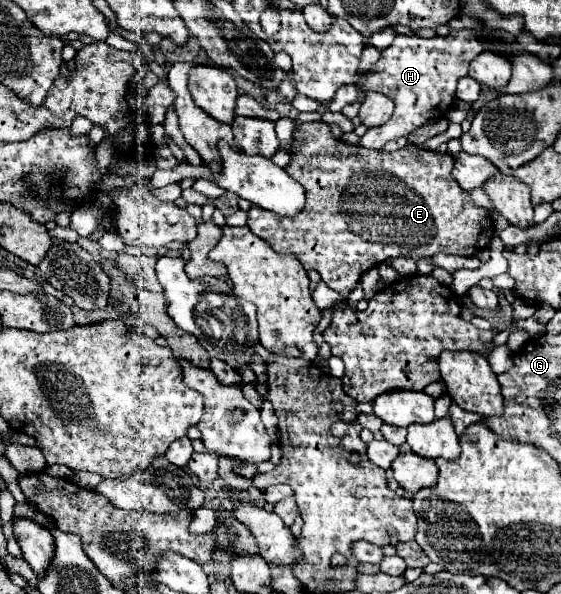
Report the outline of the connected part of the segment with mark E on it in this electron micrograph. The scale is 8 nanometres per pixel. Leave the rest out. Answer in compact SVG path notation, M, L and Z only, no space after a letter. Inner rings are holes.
M323 121L301 123L293 131L291 161L285 171L305 187L305 207L293 217L279 217L273 211L251 205L249 229L253 229L257 237L271 243L275 251L293 253L307 271L319 271L327 287L337 291L341 297L347 297L351 289L355 289L363 271L383 263L385 259L389 259L389 255L431 257L435 253L451 253L471 257L477 255L479 249L489 245L489 239L493 235L493 219L489 211L473 205L469 195L455 183L451 175L433 173L437 167L435 159L431 159L429 163L421 161L421 157L405 161L401 158L400 151L388 154L365 147L357 147L357 151L359 153L349 155L349 143L337 139L331 133L329 125L325 125Z

